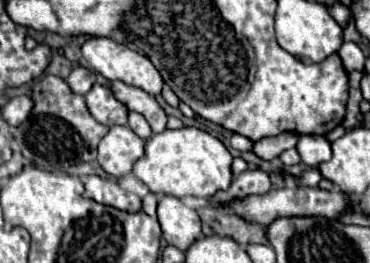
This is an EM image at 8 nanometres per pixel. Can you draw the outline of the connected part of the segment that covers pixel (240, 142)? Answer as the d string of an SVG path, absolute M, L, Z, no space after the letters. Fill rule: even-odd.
M234 133L234 135L230 137L230 145L232 145L234 149L238 149L238 151L250 151L250 149L254 147L254 141L248 139L248 137L244 137L244 135Z

